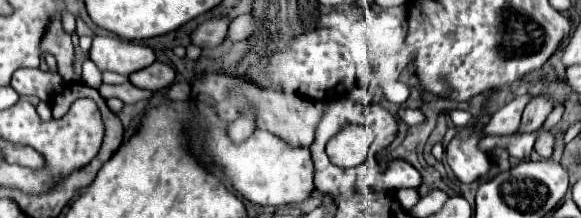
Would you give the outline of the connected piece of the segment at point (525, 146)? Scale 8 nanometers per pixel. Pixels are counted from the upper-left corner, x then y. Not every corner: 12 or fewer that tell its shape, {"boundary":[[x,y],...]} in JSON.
{"boundary":[[538,131],[532,134],[486,136],[480,150],[488,152],[490,144],[508,146],[510,156],[528,158]]}

